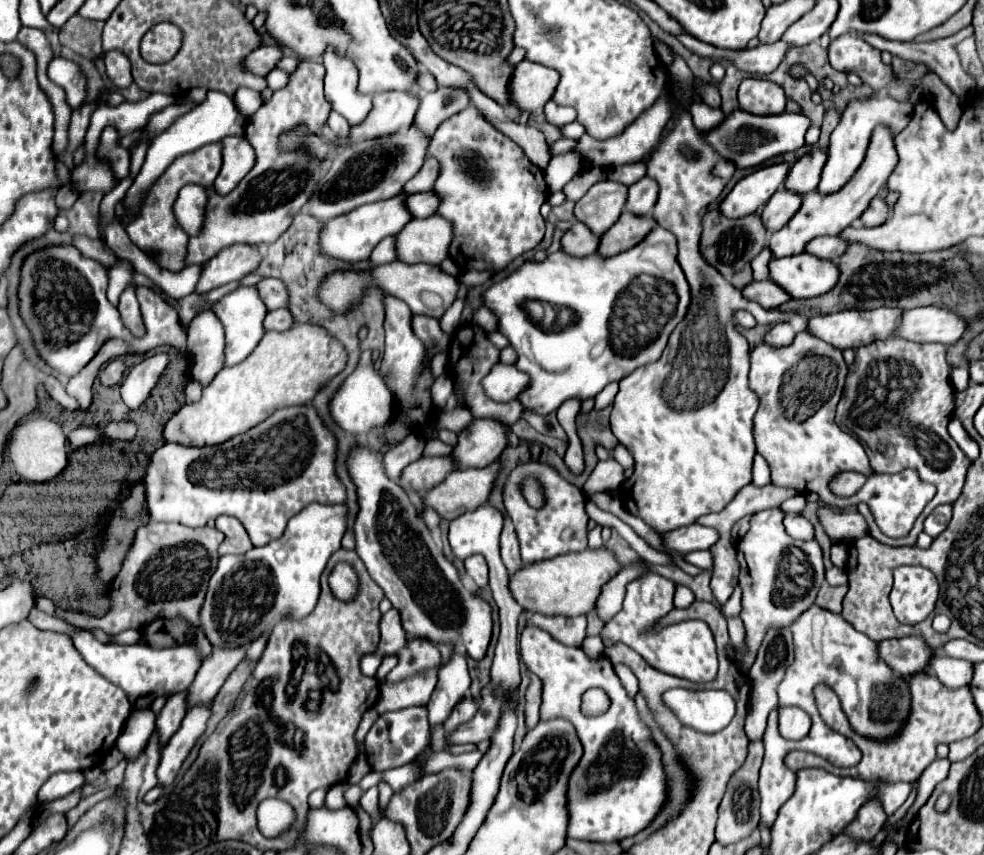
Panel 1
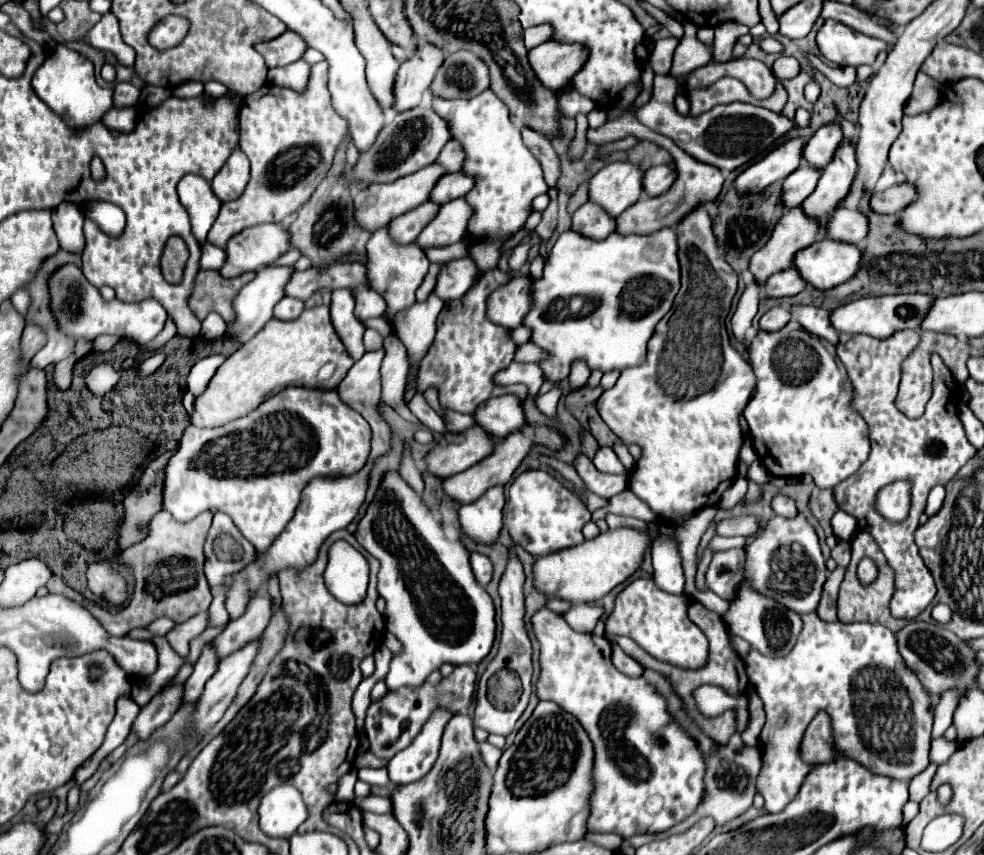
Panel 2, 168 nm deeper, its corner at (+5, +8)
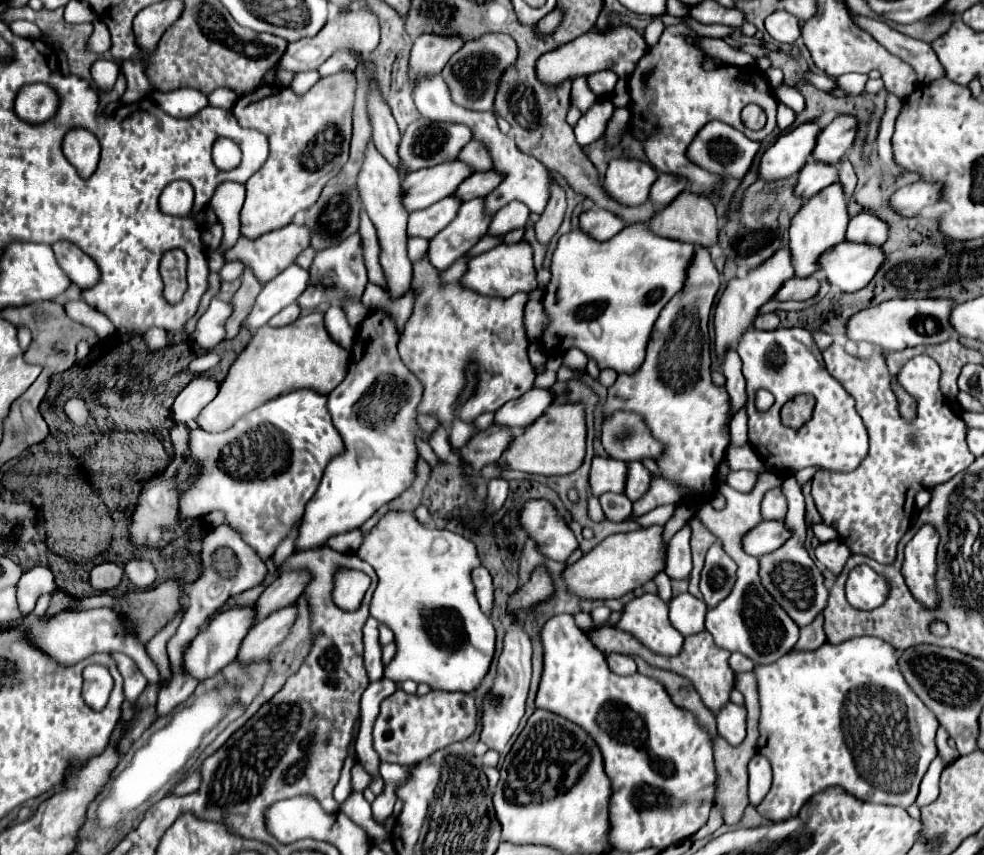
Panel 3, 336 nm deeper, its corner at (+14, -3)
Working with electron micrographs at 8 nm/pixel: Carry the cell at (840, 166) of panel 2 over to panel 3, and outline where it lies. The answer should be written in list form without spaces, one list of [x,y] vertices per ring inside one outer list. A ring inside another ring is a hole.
[[[839,183],[825,187],[823,191],[819,191],[817,195],[813,195],[803,207],[801,211],[793,217],[791,229],[789,229],[789,249],[791,249],[791,259],[793,259],[793,269],[795,269],[795,277],[809,277],[813,273],[817,273],[821,267],[817,267],[817,259],[833,245],[845,241],[845,229],[849,223],[849,215],[847,215],[847,201],[843,195],[843,189]]]

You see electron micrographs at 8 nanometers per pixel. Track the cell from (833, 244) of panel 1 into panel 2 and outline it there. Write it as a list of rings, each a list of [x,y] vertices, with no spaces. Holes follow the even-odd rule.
[[[838,208],[834,216],[830,218],[830,224],[826,224],[826,238],[830,240],[842,240],[850,244],[862,244],[866,240],[868,232],[868,220],[858,210]]]

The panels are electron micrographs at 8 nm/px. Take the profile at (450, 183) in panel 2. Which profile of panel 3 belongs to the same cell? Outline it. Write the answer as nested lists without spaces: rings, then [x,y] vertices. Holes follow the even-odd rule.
[[[491,169],[491,171],[483,171],[483,173],[473,173],[469,179],[465,179],[459,189],[457,189],[457,197],[461,201],[469,201],[473,197],[485,197],[489,195],[489,191],[493,191],[503,179],[503,173]]]

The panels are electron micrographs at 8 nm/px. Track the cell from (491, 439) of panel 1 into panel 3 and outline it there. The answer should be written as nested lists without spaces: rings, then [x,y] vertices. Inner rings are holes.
[[[533,387],[531,391],[527,391],[519,399],[505,403],[497,411],[495,423],[503,423],[503,425],[509,425],[509,427],[521,427],[521,429],[525,429],[535,419],[539,419],[539,415],[545,413],[545,409],[553,401],[555,401],[555,393],[551,389]]]

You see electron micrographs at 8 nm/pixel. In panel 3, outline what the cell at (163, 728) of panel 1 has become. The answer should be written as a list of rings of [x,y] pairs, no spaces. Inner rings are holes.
[[[235,605],[235,607],[219,613],[209,623],[209,627],[205,631],[201,631],[197,635],[197,639],[185,651],[185,667],[189,669],[189,673],[201,681],[201,679],[207,679],[207,677],[215,675],[217,671],[221,671],[231,661],[235,661],[235,657],[239,653],[239,647],[241,647],[241,641],[245,639],[245,633],[249,633],[249,629],[255,625],[255,615],[257,615],[255,605],[247,605],[247,607]]]

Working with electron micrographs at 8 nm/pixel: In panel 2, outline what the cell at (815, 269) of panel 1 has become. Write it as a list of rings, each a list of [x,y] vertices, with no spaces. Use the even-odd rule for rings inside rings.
[[[822,238],[812,246],[796,252],[794,268],[808,286],[828,290],[850,280],[860,262],[860,246]]]

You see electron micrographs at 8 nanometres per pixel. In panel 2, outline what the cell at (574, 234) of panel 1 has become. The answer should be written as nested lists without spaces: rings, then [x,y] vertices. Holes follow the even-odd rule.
[[[586,202],[572,214],[572,230],[586,238],[600,240],[614,232],[614,218],[608,216],[600,206]]]

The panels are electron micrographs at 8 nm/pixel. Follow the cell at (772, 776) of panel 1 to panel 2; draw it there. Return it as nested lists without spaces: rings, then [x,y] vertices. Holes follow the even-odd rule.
[[[816,612],[802,614],[804,628],[798,636],[796,646],[784,658],[769,658],[758,652],[751,651],[745,663],[745,669],[750,684],[756,688],[764,702],[766,710],[766,724],[760,734],[760,750],[762,750],[762,770],[758,774],[758,794],[766,800],[768,812],[780,812],[800,790],[804,776],[812,770],[812,764],[800,760],[798,748],[804,736],[806,726],[818,714],[818,710],[826,710],[832,718],[836,748],[860,762],[862,766],[870,768],[876,774],[884,774],[898,780],[912,780],[918,772],[922,772],[930,760],[930,730],[932,730],[932,712],[930,712],[930,698],[916,678],[916,674],[904,664],[902,656],[898,654],[896,636],[888,628],[880,624],[868,622],[854,622],[844,624],[824,622],[818,620]]]

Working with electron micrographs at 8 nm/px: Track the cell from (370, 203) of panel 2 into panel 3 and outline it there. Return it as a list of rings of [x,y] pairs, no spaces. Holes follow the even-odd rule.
[[[459,159],[441,163],[437,167],[413,171],[405,179],[401,179],[401,187],[405,187],[403,205],[409,213],[425,209],[439,199],[453,195],[459,183],[463,183],[473,173],[475,169],[471,169],[471,165]]]

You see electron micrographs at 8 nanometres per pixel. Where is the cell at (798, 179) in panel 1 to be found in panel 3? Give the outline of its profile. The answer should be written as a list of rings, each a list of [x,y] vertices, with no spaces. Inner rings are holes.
[[[839,115],[817,137],[813,157],[823,163],[839,163],[857,135],[857,117]]]

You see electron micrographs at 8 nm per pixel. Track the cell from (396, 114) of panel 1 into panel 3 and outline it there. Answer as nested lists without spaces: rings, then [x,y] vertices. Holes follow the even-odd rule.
[[[419,35],[411,49],[409,75],[415,81],[419,75],[441,73],[447,59],[465,45],[465,39],[445,39],[445,35]]]

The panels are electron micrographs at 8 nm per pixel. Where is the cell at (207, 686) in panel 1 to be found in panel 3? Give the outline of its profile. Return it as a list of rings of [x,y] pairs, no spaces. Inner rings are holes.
[[[289,571],[289,573],[281,573],[265,591],[263,595],[257,599],[257,621],[265,619],[267,615],[271,615],[273,611],[287,607],[289,603],[297,601],[301,597],[301,593],[305,591],[305,587],[309,585],[311,575],[309,571]]]

